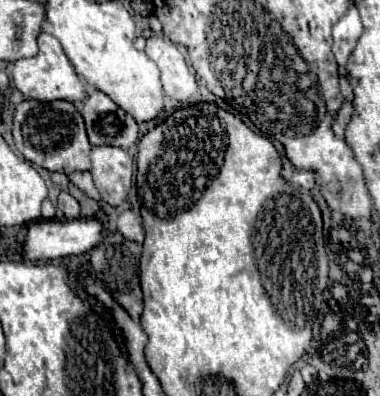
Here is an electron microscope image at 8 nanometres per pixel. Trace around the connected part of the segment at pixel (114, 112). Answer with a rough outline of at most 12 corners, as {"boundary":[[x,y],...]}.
{"boundary":[[101,90],[81,116],[93,146],[129,150],[137,122]]}

